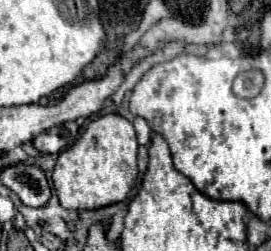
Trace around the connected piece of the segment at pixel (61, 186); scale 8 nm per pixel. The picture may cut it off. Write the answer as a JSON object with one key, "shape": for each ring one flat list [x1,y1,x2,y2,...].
{"shape":[[112,112,92,120,82,136,68,150,60,152,54,166,52,182,60,204,68,210,96,210,124,200,138,178,136,152,136,132,124,116]]}

